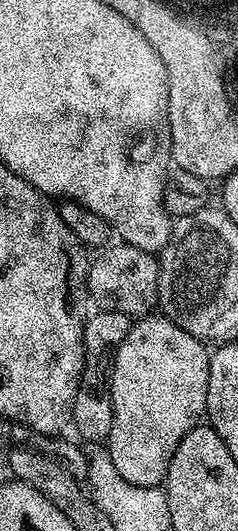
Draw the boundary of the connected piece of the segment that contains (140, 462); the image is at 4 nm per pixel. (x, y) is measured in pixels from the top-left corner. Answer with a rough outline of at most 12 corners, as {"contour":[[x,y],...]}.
{"contour":[[137,321],[112,362],[106,450],[163,485],[208,406],[205,341]]}

